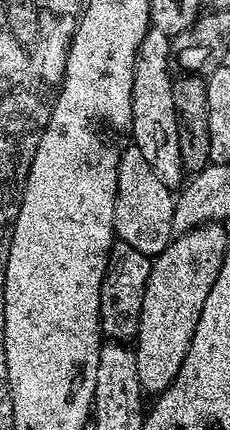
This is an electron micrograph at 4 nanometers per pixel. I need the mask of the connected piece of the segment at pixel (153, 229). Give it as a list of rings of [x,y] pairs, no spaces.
[[[135,144],[129,145],[120,155],[118,164],[118,188],[114,200],[114,224],[112,229],[119,241],[130,244],[150,259],[162,253],[172,243],[174,231],[174,212],[176,204],[170,188],[154,176],[154,168],[150,168],[146,156]]]

